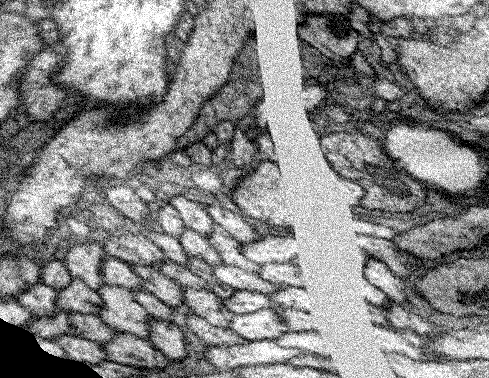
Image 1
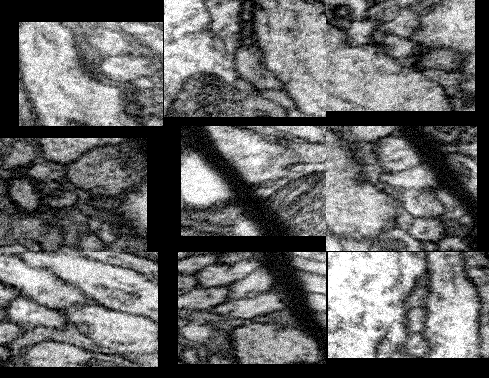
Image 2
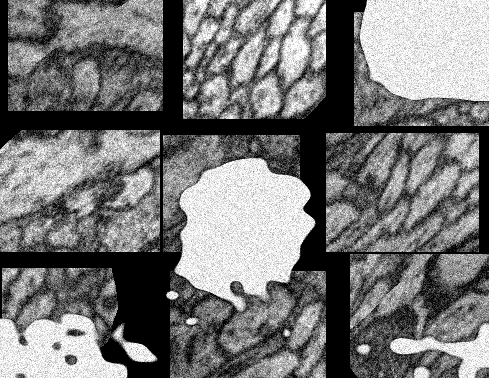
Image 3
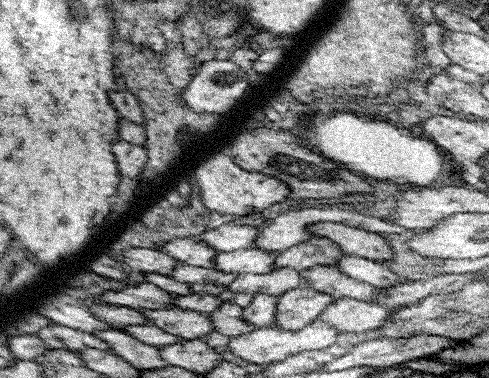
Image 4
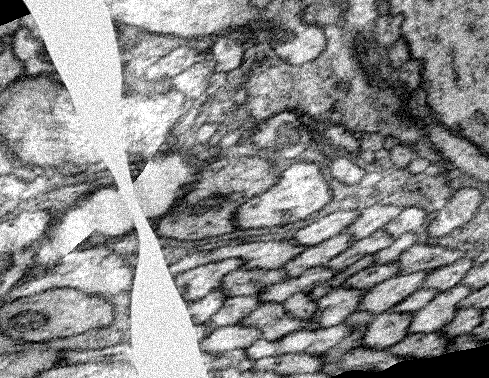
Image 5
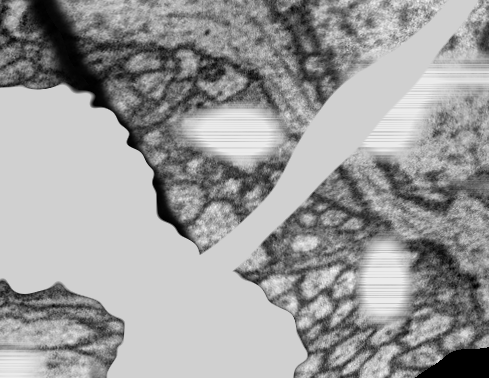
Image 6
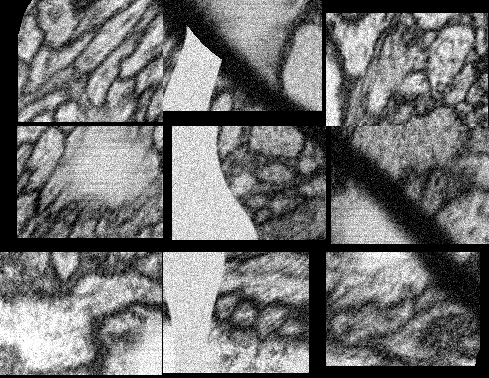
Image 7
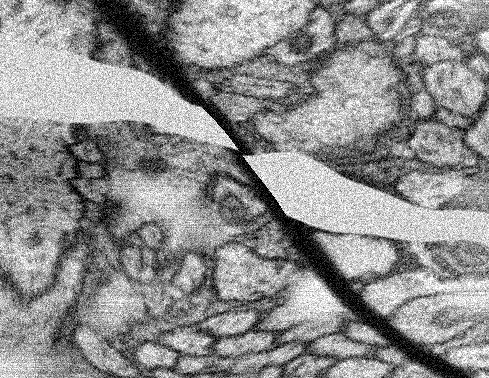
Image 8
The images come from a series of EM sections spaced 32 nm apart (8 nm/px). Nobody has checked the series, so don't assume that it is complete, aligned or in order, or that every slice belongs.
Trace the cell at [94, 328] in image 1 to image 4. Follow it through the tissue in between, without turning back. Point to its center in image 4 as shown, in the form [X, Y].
[107, 365]

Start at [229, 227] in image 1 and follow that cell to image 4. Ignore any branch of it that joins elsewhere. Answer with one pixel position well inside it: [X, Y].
[228, 238]

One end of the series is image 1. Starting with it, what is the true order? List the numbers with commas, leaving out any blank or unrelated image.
1, 2, 6, 7, 3, 5, 8, 4

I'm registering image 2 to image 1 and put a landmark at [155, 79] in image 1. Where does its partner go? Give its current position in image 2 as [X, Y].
[412, 268]

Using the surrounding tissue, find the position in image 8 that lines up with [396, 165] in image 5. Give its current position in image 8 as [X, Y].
[141, 276]

